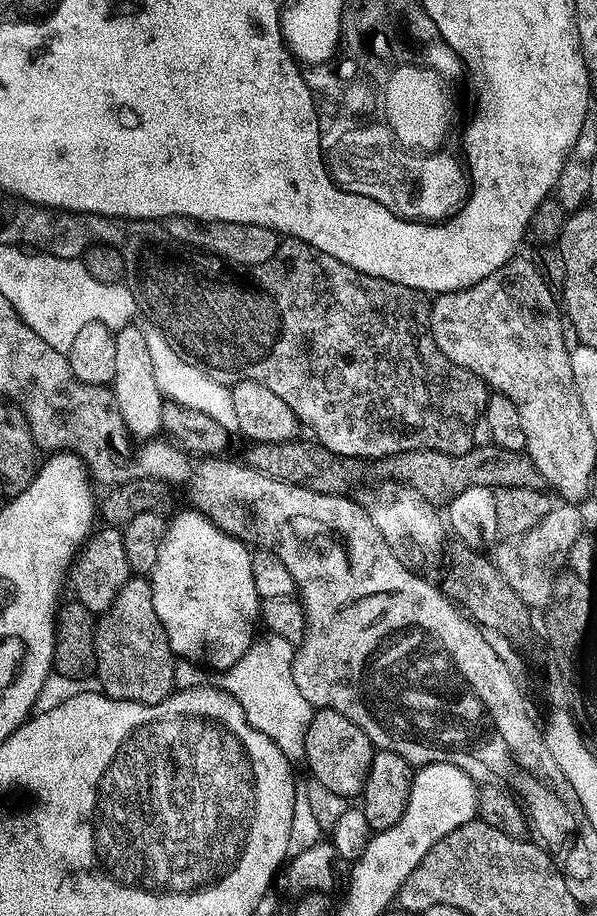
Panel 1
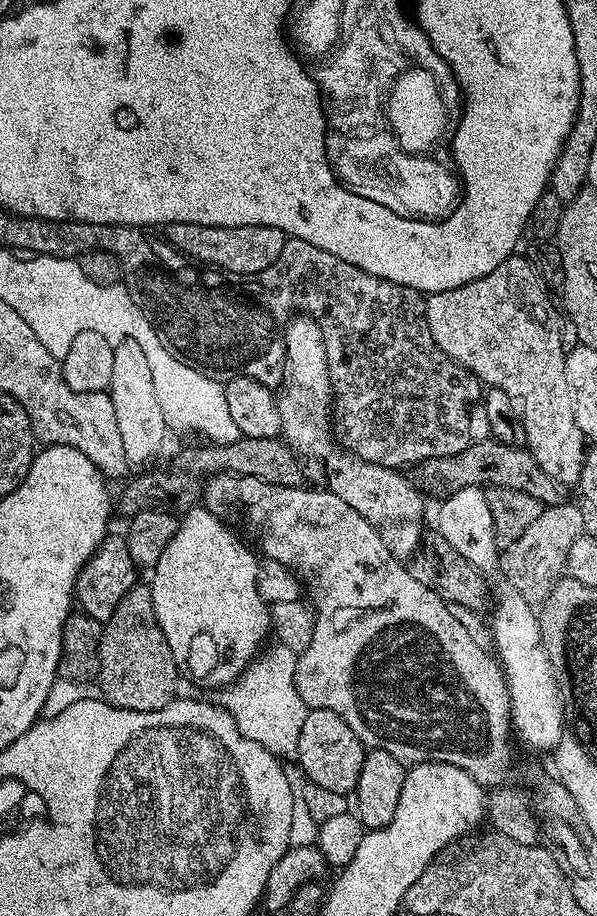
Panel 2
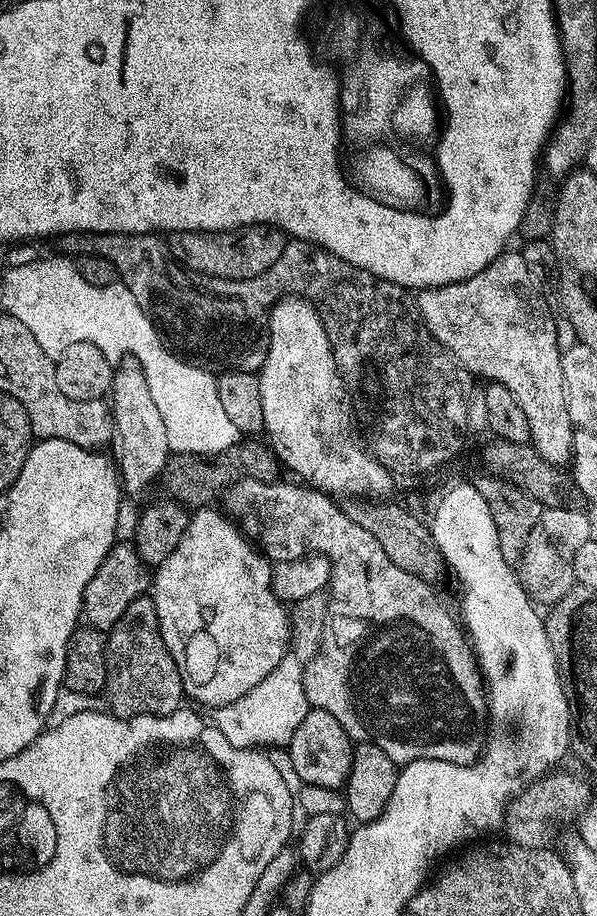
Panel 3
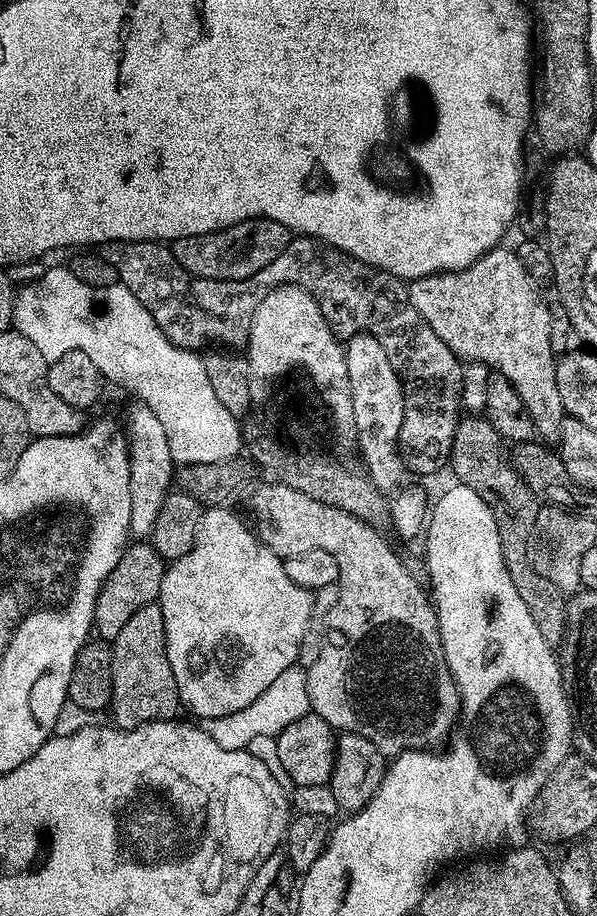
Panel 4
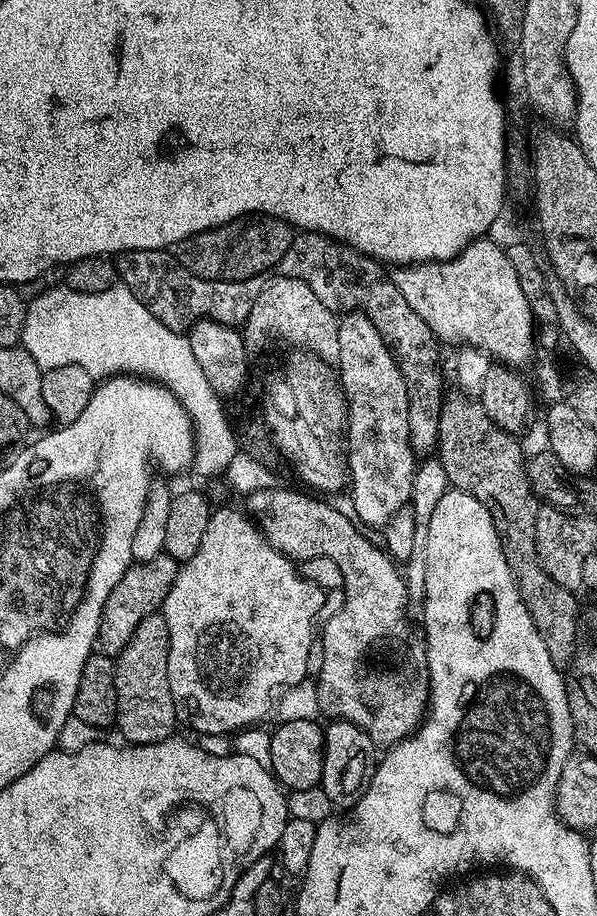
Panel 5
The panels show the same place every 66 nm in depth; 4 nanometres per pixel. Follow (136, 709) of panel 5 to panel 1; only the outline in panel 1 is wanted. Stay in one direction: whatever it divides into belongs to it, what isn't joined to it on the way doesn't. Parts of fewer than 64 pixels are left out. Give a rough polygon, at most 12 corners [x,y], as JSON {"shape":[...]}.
{"shape":[[151,583],[99,613],[95,675],[117,702],[172,695],[177,657]]}

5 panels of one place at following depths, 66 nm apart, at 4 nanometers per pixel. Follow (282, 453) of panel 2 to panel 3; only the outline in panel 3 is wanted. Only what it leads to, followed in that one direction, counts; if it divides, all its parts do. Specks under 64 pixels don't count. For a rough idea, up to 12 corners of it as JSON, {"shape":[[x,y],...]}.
{"shape":[[256,438],[216,456],[169,459],[163,495],[215,505],[240,480],[277,483],[282,465]]}

